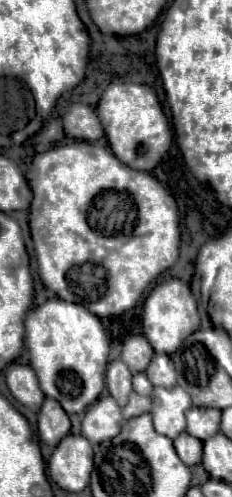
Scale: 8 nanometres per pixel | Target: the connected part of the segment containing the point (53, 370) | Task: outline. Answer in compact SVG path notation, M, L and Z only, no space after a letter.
M60 298L46 300L26 314L24 342L30 354L30 366L46 398L58 400L68 414L80 414L98 400L104 390L110 340L96 314L76 302L62 302Z

